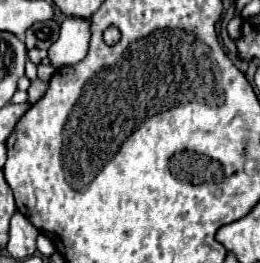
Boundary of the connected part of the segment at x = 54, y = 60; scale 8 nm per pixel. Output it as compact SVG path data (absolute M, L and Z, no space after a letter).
M66 18L60 26L58 40L48 50L52 68L72 66L84 60L84 56L88 54L88 40L90 40L88 22L78 18Z

